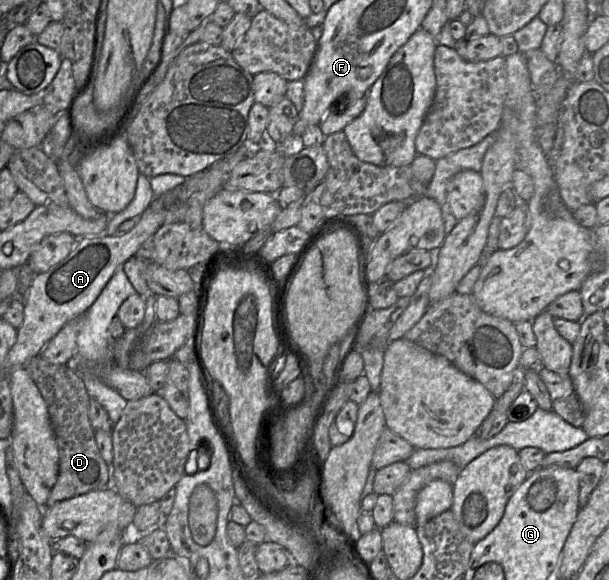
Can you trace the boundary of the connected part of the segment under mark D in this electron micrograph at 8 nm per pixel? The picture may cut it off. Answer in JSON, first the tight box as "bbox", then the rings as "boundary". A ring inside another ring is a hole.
{"bbox":[25,354,110,507],"boundary":[[[39,354],[32,357],[25,368],[46,403],[59,451],[58,478],[45,507],[52,507],[57,502],[90,491],[110,488],[109,465],[99,452],[88,416],[90,397],[83,380],[74,369],[72,359],[67,364],[52,364]]]}

